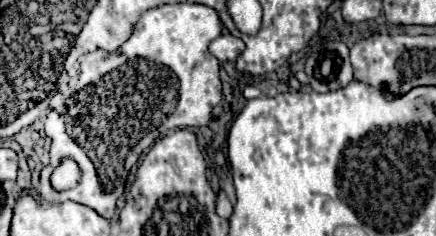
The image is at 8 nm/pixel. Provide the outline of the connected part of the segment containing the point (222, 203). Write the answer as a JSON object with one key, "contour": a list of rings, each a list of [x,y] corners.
{"contour":[[[222,189],[218,191],[218,197],[216,197],[216,213],[224,219],[228,219],[232,215],[232,203],[230,203],[230,199],[226,197],[226,193]]]}

